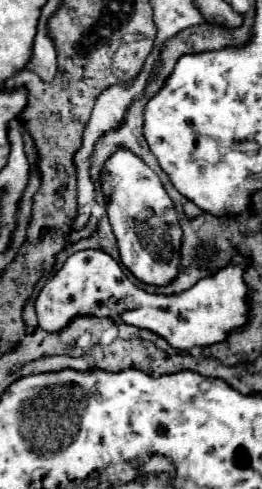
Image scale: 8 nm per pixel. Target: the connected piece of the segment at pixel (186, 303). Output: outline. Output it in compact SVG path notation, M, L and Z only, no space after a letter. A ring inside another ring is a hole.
M81 250L65 260L35 298L39 326L47 332L61 332L69 326L73 316L121 318L125 324L147 328L163 336L177 350L209 346L225 340L225 332L245 324L245 282L237 264L241 264L241 260L233 260L233 268L225 268L225 272L217 272L217 276L199 280L193 288L181 294L165 296L145 292L129 282L109 254L101 250Z

